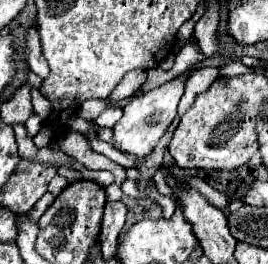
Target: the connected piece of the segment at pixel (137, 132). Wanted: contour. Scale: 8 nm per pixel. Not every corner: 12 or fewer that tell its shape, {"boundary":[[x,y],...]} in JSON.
{"boundary":[[195,69],[133,99],[113,127],[115,147],[149,155],[177,117]]}

